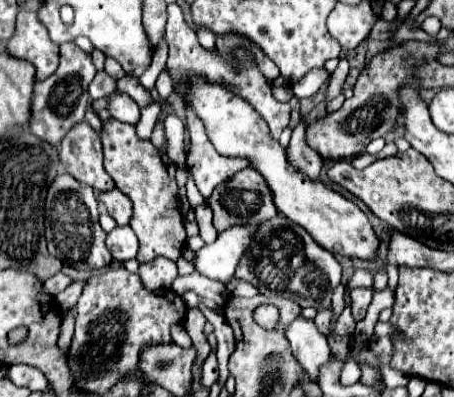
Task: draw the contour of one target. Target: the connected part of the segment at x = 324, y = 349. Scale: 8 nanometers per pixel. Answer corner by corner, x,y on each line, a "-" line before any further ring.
299,315
287,329
285,337
291,343
295,359
303,365
303,369
309,373
309,377
315,381
319,367
327,363
329,359
329,345
327,337
319,333
313,319
305,319

